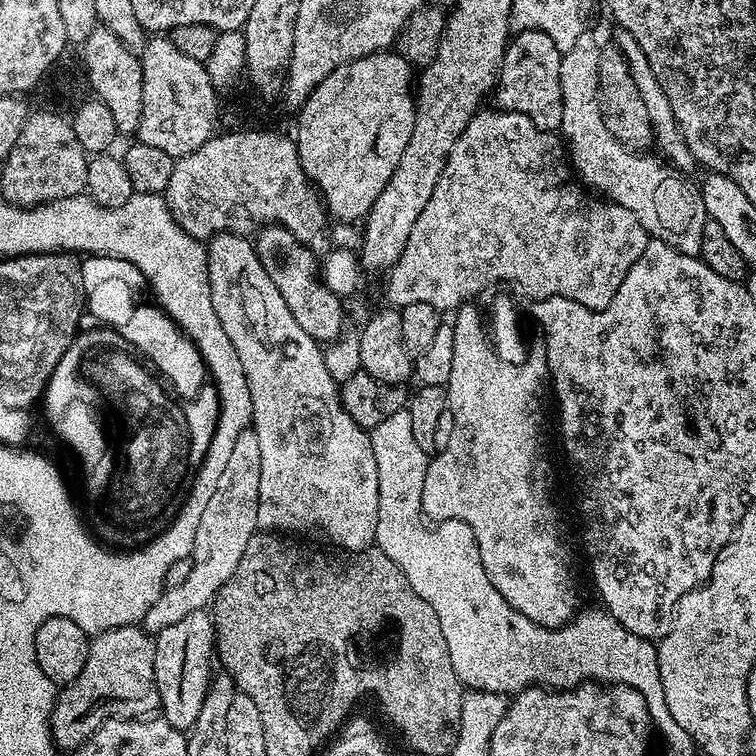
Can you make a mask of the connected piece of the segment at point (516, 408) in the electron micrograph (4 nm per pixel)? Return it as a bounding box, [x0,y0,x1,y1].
[421,302,578,628]

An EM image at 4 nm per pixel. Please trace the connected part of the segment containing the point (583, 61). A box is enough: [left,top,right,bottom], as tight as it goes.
[559,35,709,256]

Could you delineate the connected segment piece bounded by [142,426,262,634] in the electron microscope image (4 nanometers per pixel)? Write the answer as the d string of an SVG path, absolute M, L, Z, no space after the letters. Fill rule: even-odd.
M249 426L242 430L234 451L230 453L230 462L226 462L226 470L222 470L222 478L218 478L218 490L210 502L206 502L206 510L202 512L202 522L196 531L195 546L192 547L191 563L196 563L192 573L181 584L167 589L159 596L144 615L142 624L149 633L155 634L166 630L166 626L174 626L174 622L182 622L186 614L194 614L207 609L216 599L220 588L238 570L238 562L242 562L242 554L246 554L246 546L250 538L255 536L258 522L258 486L260 485L260 463L262 450L258 450L258 434Z

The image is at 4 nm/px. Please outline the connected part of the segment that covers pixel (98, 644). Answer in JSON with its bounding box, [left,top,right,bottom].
[54,626,162,749]

